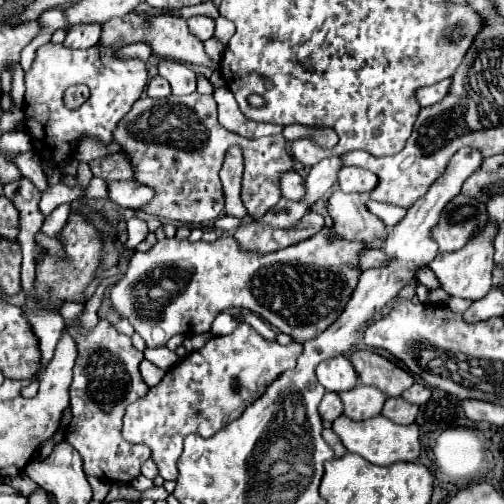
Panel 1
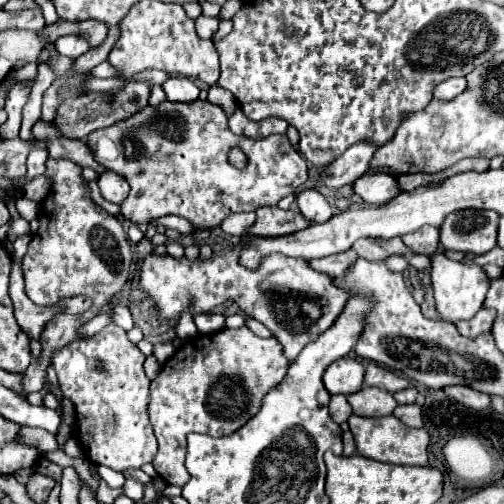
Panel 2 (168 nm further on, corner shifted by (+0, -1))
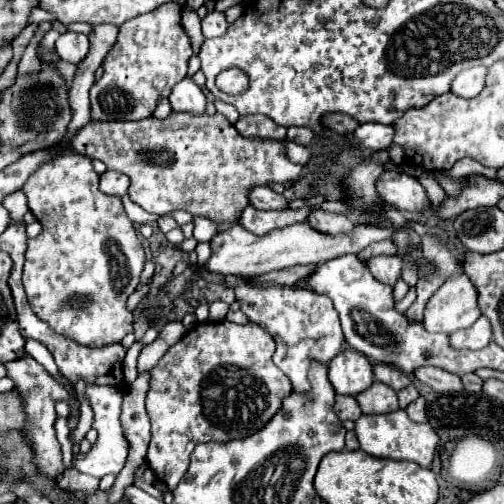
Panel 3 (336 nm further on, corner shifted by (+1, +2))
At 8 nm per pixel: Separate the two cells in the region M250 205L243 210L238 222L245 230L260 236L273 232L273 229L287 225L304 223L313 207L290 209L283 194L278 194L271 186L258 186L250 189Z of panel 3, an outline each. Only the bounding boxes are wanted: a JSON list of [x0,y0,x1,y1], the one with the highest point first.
[[249,186,289,210],[238,204,313,236]]

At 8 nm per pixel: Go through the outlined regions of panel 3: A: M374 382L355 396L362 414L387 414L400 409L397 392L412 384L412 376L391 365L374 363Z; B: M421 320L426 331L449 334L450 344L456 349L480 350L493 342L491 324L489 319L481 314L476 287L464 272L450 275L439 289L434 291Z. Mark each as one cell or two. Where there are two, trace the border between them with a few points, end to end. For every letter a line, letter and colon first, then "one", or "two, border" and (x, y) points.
A: two, border (374, 380), (388, 384), (396, 392)
B: two, border (481, 315), (468, 327), (457, 329), (450, 336)

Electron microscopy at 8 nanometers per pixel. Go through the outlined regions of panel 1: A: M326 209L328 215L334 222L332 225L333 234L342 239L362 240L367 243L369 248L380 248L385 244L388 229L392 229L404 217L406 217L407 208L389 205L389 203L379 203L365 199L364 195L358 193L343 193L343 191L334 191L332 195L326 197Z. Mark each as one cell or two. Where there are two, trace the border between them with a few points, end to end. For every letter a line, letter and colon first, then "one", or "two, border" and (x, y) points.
A: two, border (365, 199), (365, 206), (388, 228)

